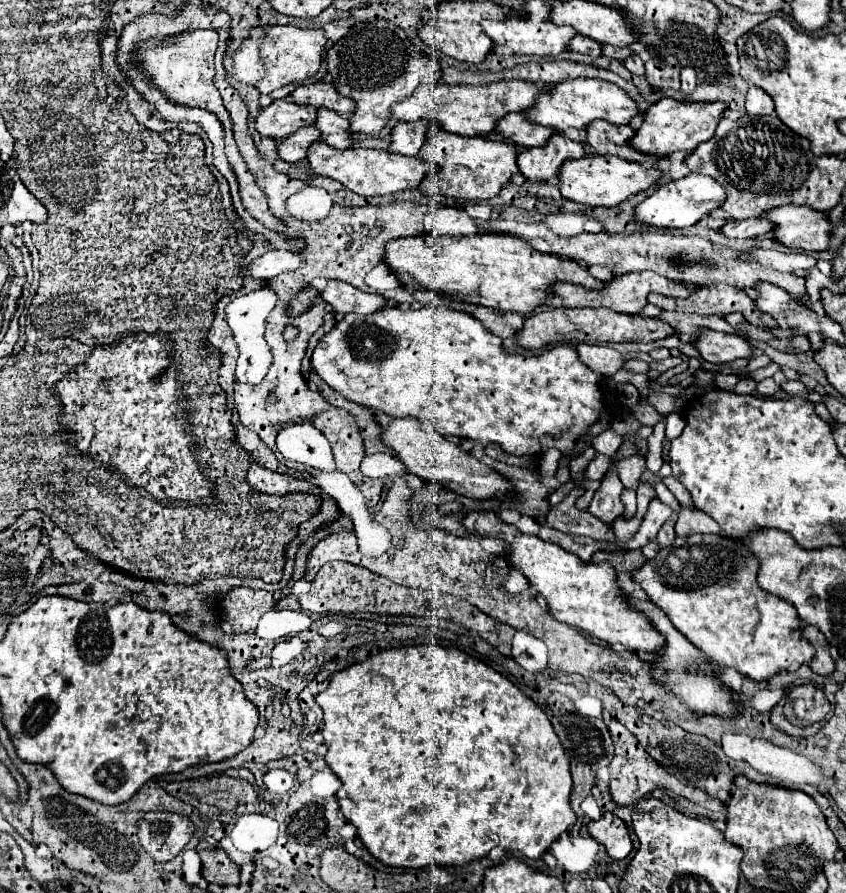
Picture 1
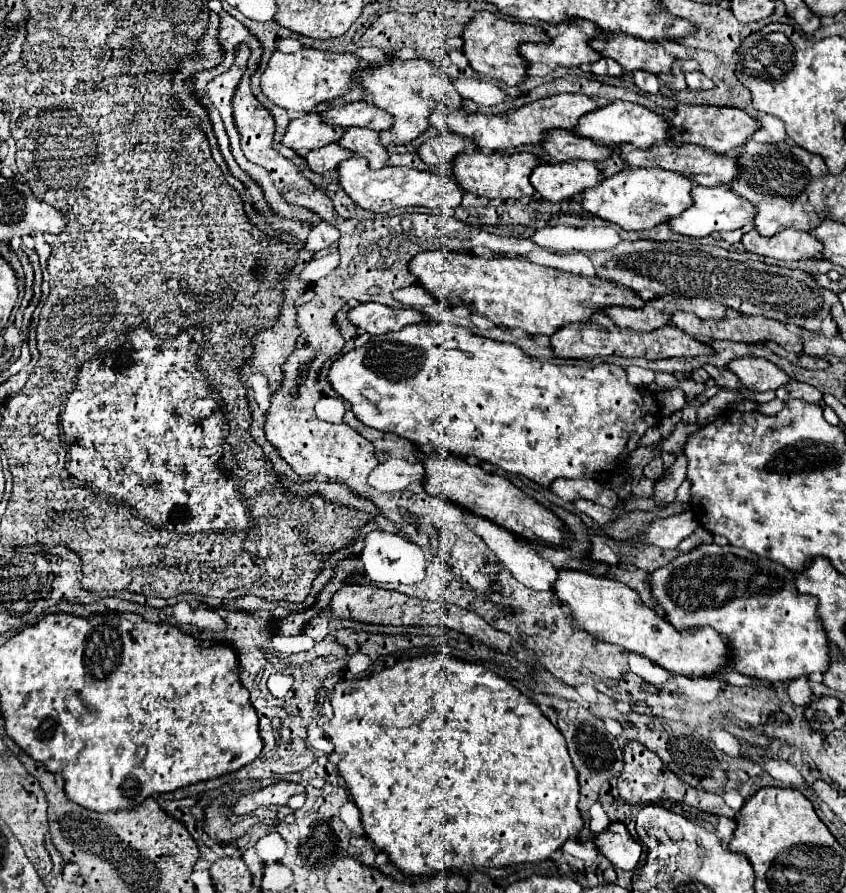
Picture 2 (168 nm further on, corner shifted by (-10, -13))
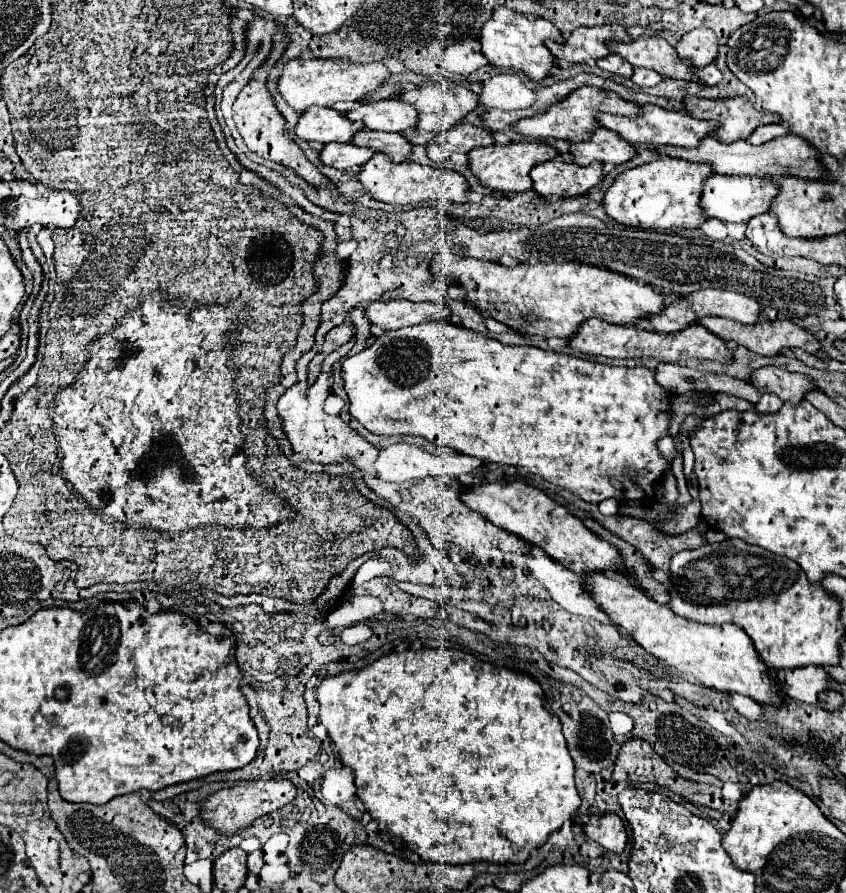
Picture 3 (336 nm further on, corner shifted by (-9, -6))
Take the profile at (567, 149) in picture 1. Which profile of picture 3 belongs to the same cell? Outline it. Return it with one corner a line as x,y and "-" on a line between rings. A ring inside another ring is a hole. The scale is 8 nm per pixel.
559,159
541,163
531,169
533,189
543,197
585,195
603,179
601,167
603,167
601,163
591,163
589,167
581,167
577,163
563,163

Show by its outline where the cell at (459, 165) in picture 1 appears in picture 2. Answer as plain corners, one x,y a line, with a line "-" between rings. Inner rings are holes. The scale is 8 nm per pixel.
474,150
472,154
464,152
454,158
454,176
464,192
472,192
476,196
488,200
518,200
520,196
532,196
534,188
530,184
530,172
538,166
538,158
534,154
502,154
502,152
482,152

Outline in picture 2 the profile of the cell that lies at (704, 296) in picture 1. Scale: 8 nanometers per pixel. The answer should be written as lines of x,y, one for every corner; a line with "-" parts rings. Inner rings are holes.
676,312
672,316
672,324
680,330
684,330
686,334
692,334
692,336
706,336
706,338
712,338
712,340
734,340
734,342
766,342
766,340
772,340
776,344
780,344
782,348
790,350
790,352
796,352
800,354
802,352
802,342
800,338
790,332
784,324
776,322
776,320
770,320
770,318
760,318
760,316
746,316
746,314
736,314
734,318
720,318
720,320
700,320
696,318
694,314
688,314
688,312

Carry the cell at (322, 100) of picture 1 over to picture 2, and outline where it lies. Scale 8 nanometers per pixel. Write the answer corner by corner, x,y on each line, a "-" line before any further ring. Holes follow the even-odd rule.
352,102
352,104
338,104
330,106
328,110
320,112
320,118
326,124
336,124
342,128
348,126
360,126
370,130
388,130
392,126
392,116
386,110
380,110
378,106
366,104
366,102

